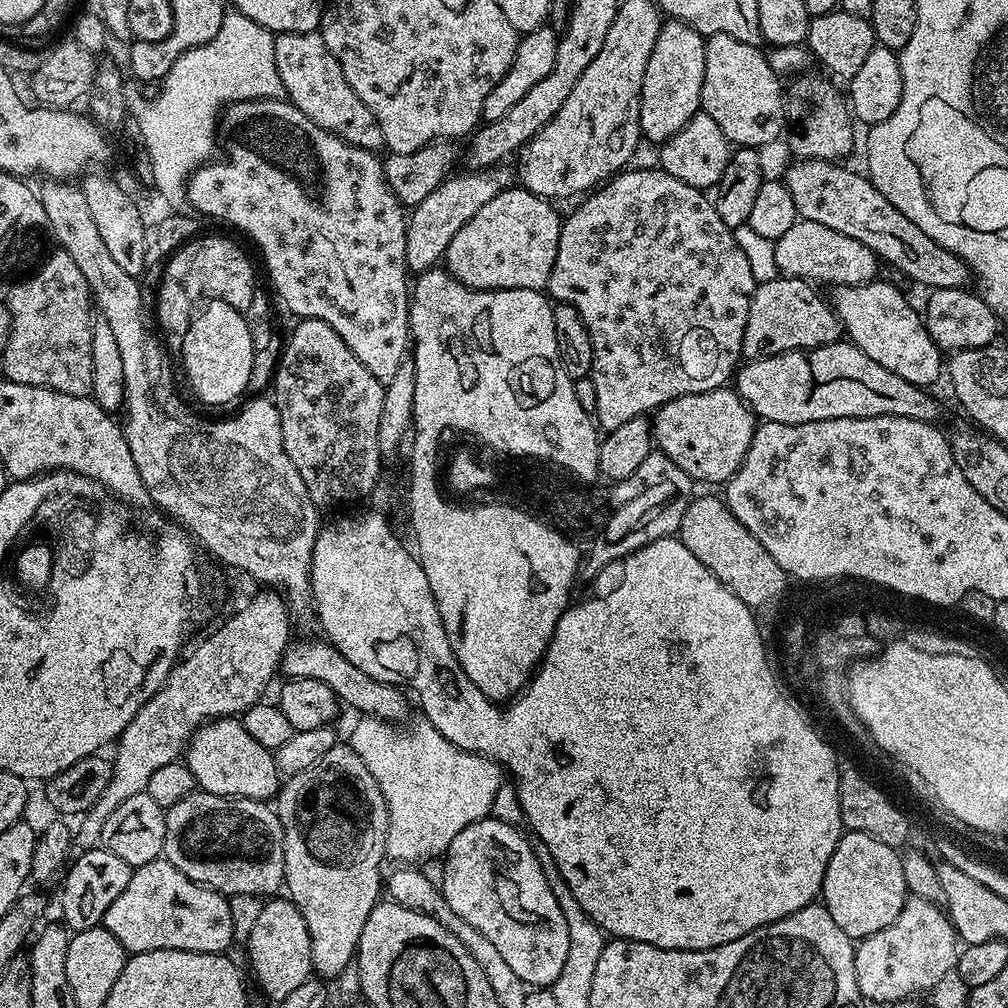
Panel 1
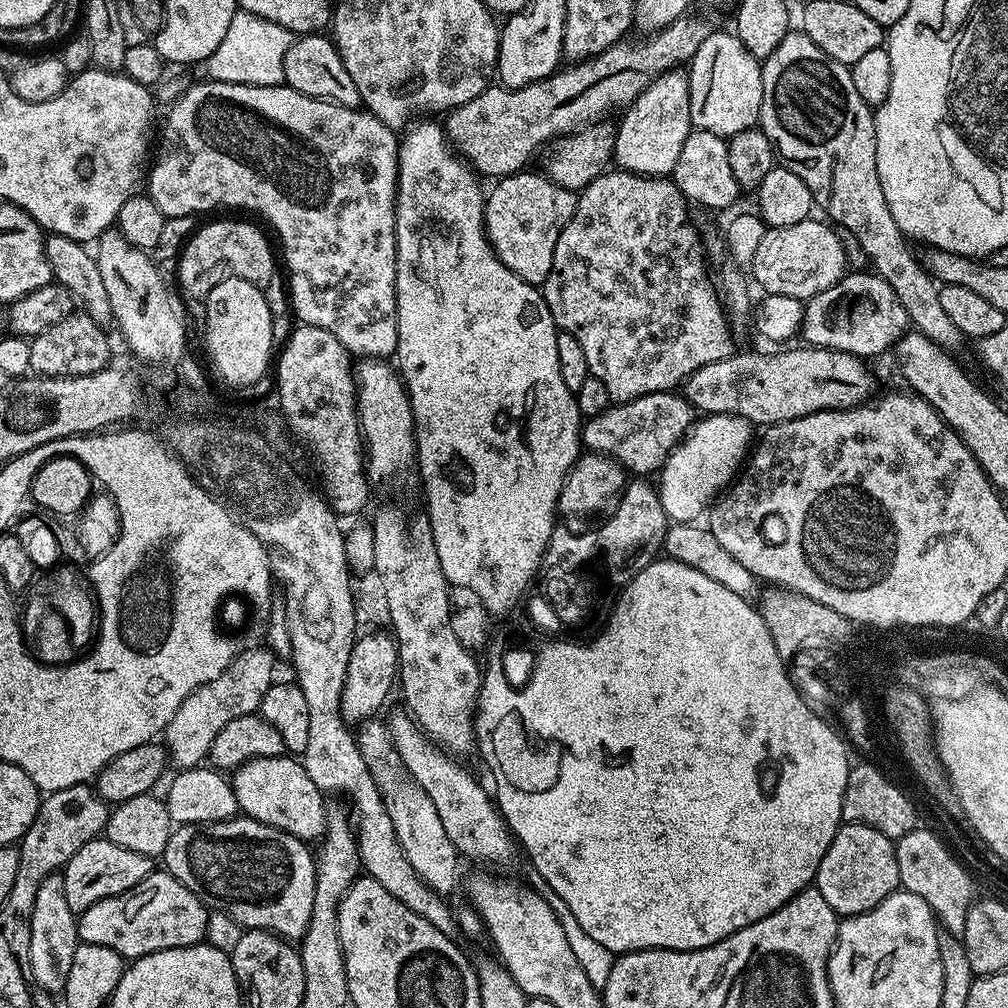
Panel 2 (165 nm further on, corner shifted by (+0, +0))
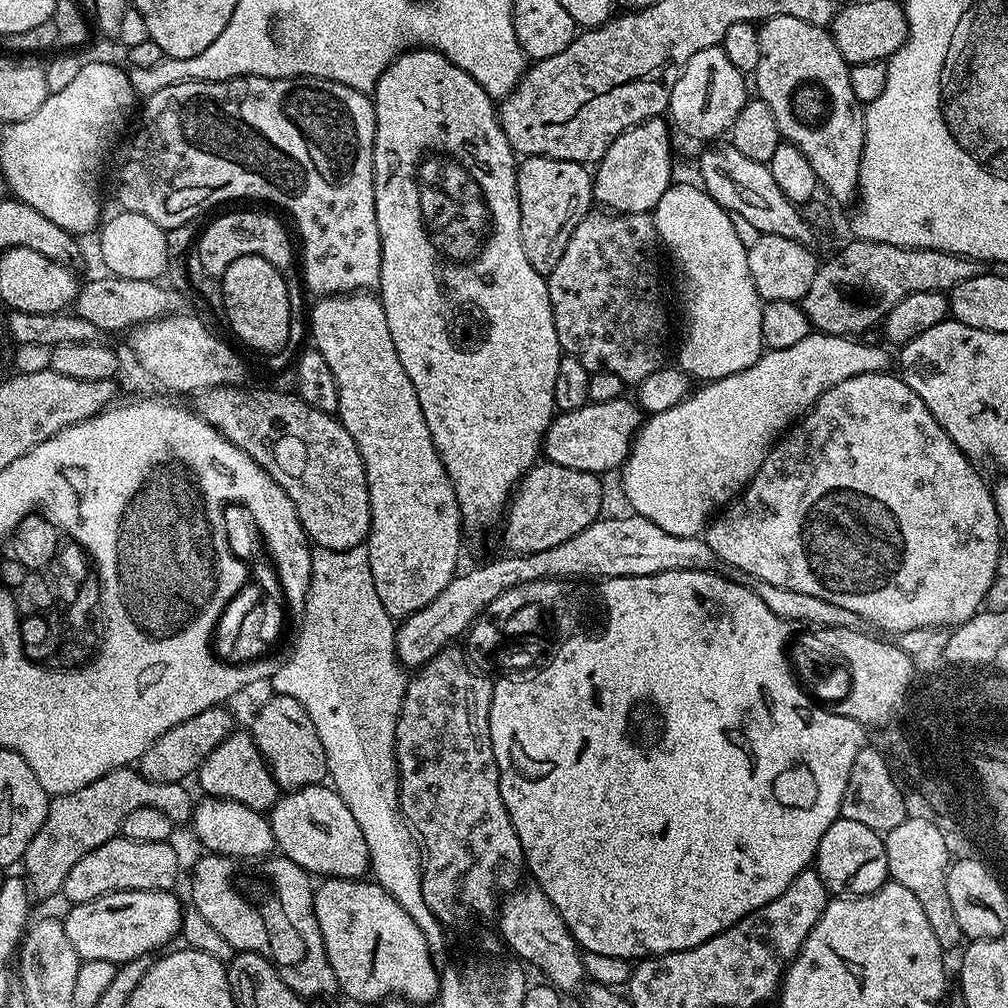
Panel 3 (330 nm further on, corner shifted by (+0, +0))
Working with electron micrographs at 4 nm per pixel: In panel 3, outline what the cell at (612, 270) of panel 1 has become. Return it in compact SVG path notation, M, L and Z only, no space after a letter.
M592 210L582 218L582 222L578 222L578 226L574 226L574 234L570 234L570 242L566 242L566 251L562 253L558 266L554 266L554 270L547 273L554 330L558 334L560 347L567 355L578 358L578 362L582 362L582 366L586 366L588 372L618 374L618 378L622 378L625 385L639 386L647 376L654 374L654 370L658 370L665 363L664 335L668 332L668 316L664 313L664 296L660 293L660 264L656 261L656 248L658 252L656 223L649 213L617 212L613 214L607 210Z

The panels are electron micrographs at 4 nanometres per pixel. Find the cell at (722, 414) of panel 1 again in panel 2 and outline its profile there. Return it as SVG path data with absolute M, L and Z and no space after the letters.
M675 391L655 392L646 394L642 398L634 398L625 404L613 403L602 414L587 417L582 424L582 444L589 452L598 452L601 456L609 456L611 460L616 460L629 473L637 477L644 478L652 472L659 473L664 465L664 459L676 449L676 445L684 439L685 432L694 423L694 409L690 401L684 399L683 395Z

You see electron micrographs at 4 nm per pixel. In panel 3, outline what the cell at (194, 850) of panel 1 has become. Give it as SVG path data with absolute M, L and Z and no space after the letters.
M204 854L192 868L192 898L190 904L197 908L218 930L236 952L262 954L280 969L282 982L290 986L301 998L328 996L337 991L336 975L326 958L318 918L314 918L314 880L302 866L290 858L269 854L255 862L235 860L232 856Z

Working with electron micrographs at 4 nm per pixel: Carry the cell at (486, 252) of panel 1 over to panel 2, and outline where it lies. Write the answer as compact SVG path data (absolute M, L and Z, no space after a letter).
M521 170L513 176L499 177L493 183L496 185L492 192L490 188L484 202L484 232L492 243L496 257L510 270L514 270L518 278L522 278L527 284L543 286L550 274L550 266L554 266L554 246L558 246L558 234L562 234L566 222L570 222L576 209L577 193L571 188L558 186L547 174L532 171Z

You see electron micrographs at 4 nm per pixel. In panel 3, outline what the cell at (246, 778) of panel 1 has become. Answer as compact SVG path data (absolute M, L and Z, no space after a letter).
M327 783L285 791L272 808L270 819L279 855L290 858L313 877L351 880L369 871L366 838L362 838L350 806Z

